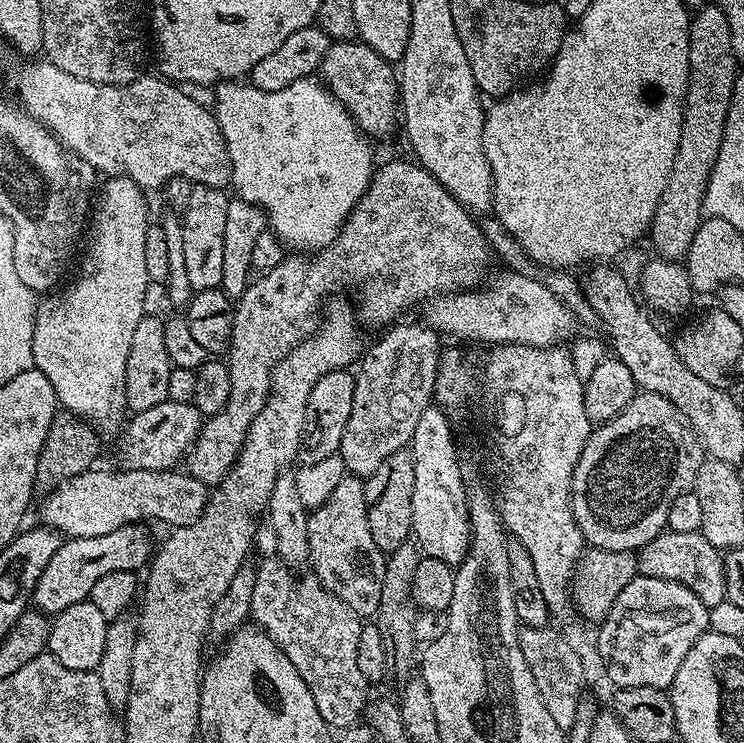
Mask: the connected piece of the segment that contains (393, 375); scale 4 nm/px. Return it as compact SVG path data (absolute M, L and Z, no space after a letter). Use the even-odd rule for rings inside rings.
M417 324L391 325L370 348L363 353L360 372L357 371L354 403L351 406L350 419L342 436L339 455L343 458L345 471L351 475L366 478L382 466L382 462L396 452L403 451L412 441L415 427L422 413L431 407L436 388L437 374L442 351L441 337L428 325Z

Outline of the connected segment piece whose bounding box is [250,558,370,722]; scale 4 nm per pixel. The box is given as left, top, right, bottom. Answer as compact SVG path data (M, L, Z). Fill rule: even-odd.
M283 559L264 560L255 565L255 570L251 619L260 620L256 621L259 627L294 662L294 670L310 686L314 706L318 706L318 714L324 720L359 721L370 699L370 685L358 671L361 617L346 602L327 592L314 574L295 580L293 569Z

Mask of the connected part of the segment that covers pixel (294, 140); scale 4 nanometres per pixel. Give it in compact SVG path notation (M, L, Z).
M316 78L299 80L282 90L258 90L250 82L221 82L215 85L214 92L216 92L214 115L224 139L224 148L228 152L230 184L231 187L236 187L235 195L246 201L247 204L255 204L264 212L267 227L275 232L285 249L304 254L307 253L307 248L323 250L329 244L333 244L336 241L337 234L340 233L340 227L348 221L348 216L354 210L356 203L362 198L362 194L366 194L374 171L372 148L368 145L371 143L366 139L360 125L352 119L350 113L342 106L342 102L338 102L338 98L334 98L334 94L329 92L323 83Z

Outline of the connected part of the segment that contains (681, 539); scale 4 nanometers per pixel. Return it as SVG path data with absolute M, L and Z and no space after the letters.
M667 530L658 538L646 542L636 556L636 567L639 575L650 578L666 578L670 582L678 582L686 586L686 590L694 590L698 598L708 609L726 599L726 578L724 577L724 557L721 549L710 546L706 538L699 532L678 534Z

